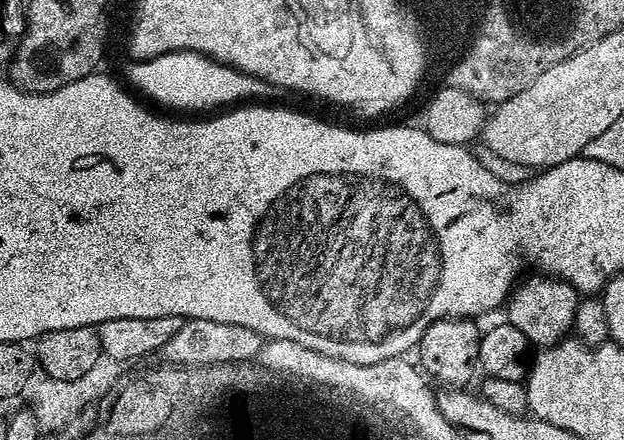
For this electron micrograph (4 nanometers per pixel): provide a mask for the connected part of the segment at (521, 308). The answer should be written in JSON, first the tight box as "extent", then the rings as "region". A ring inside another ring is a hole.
{"extent":[504,276,580,347],"region":[[[553,276],[534,277],[538,278],[523,277],[511,290],[509,298],[504,303],[505,321],[520,328],[531,347],[555,346],[558,342],[567,341],[568,335],[573,331],[580,295],[567,282],[561,282]]]}

